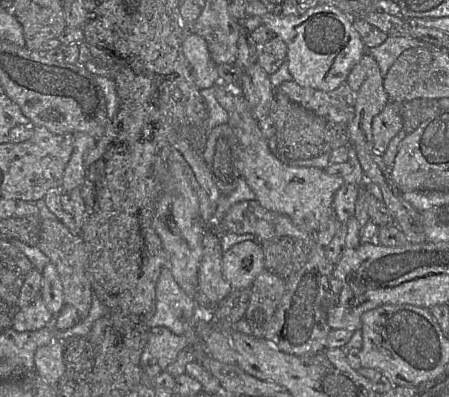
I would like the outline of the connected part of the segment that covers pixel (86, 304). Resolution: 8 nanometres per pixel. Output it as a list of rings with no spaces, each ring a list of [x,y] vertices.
[[[41,217],[41,230],[37,247],[54,264],[59,274],[64,296],[64,304],[75,307],[80,319],[84,319],[92,303],[92,288],[87,272],[87,251],[80,234],[71,232],[58,219]]]

